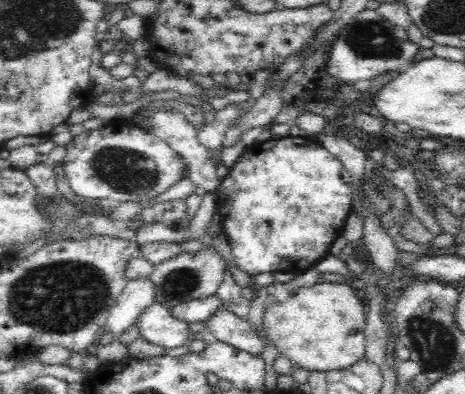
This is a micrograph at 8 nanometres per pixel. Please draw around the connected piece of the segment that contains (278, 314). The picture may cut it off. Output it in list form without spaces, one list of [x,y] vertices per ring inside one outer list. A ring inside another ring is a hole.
[[[322,281],[295,289],[286,301],[270,299],[263,313],[263,331],[281,355],[309,371],[330,372],[365,359],[363,303],[351,284]]]

